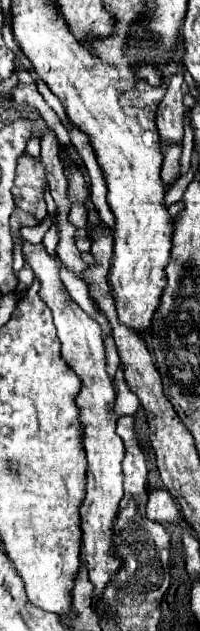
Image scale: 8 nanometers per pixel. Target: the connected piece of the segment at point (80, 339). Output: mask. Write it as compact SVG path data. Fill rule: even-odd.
M18 237L22 245L24 261L32 267L36 279L40 281L40 297L50 307L54 315L54 325L58 329L58 337L62 343L62 357L66 365L80 377L82 389L76 397L76 407L80 411L82 421L82 449L88 459L88 471L86 471L86 499L80 509L82 513L82 531L84 531L84 555L82 561L88 571L88 579L94 585L92 603L94 607L102 603L102 593L106 585L110 585L112 577L122 569L124 561L116 557L114 541L112 541L112 525L118 515L118 503L122 499L122 459L124 459L124 443L116 433L116 413L112 411L114 403L114 389L110 383L110 377L106 373L106 355L104 355L104 341L102 341L102 329L100 325L80 309L78 303L68 295L62 279L60 279L60 265L54 257L50 257L42 243L34 245L22 237Z

